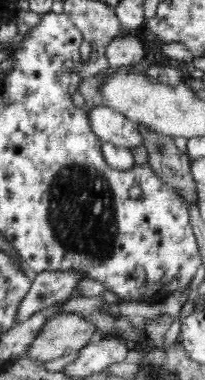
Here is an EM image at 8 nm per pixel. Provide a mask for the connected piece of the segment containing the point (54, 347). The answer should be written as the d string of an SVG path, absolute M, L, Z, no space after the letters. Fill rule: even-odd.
M80 314L53 315L31 341L27 355L53 361L57 357L79 353L97 337L97 331L94 324Z

